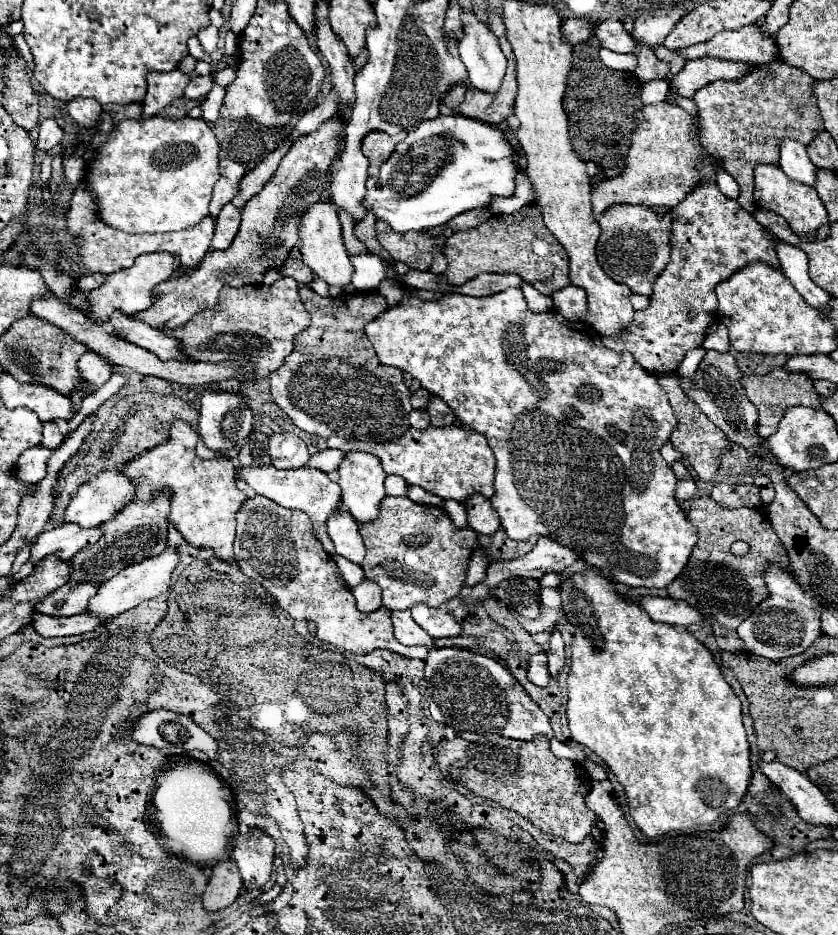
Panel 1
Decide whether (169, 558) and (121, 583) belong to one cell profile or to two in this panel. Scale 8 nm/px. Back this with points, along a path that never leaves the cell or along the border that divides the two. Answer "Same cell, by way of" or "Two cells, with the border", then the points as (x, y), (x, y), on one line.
Same cell, by way of (145, 581)

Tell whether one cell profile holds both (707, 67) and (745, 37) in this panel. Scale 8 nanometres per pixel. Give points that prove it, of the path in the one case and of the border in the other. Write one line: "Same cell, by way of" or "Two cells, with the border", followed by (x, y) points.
Two cells, with the border (685, 61), (699, 60), (702, 58), (712, 57), (719, 58), (720, 60), (745, 62), (746, 64), (751, 65)

